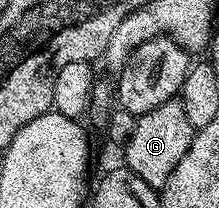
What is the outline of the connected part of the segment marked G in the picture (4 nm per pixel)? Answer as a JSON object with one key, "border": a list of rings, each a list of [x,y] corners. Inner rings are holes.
{"border":[[[173,98],[162,102],[162,106],[154,106],[146,114],[136,117],[134,134],[130,134],[127,144],[123,145],[123,163],[142,182],[146,182],[152,188],[162,190],[174,174],[178,162],[182,162],[182,154],[190,150],[194,129],[190,126],[190,118],[186,118],[186,110],[182,110],[179,99]]]}

